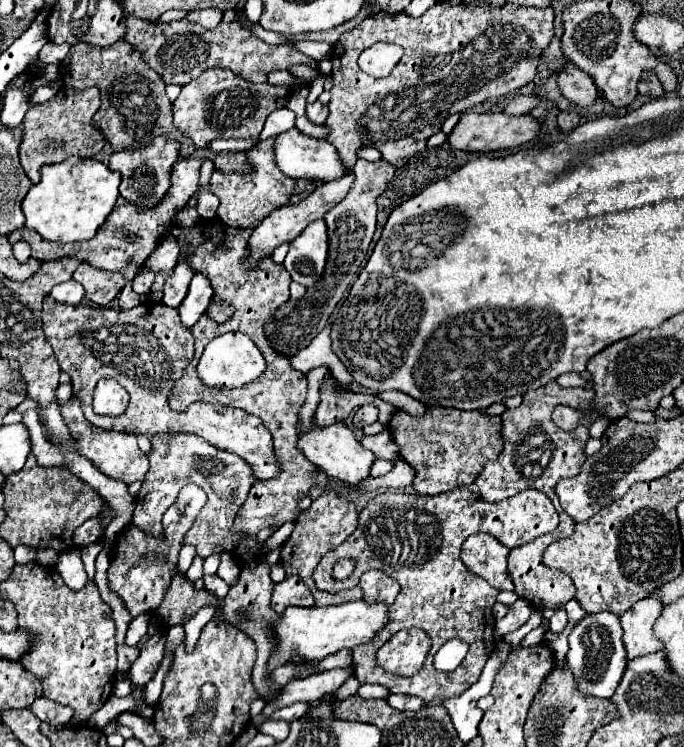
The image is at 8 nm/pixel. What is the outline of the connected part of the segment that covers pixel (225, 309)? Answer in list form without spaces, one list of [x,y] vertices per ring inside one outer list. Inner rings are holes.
[[[214,303],[214,305],[210,305],[208,313],[210,313],[210,317],[214,317],[214,321],[224,323],[232,315],[232,309],[228,303]]]

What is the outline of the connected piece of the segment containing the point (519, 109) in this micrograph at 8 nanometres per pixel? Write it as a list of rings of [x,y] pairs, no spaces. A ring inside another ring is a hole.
[[[516,95],[508,105],[506,105],[506,113],[508,115],[522,115],[522,113],[530,113],[534,107],[540,105],[540,97],[536,95]]]

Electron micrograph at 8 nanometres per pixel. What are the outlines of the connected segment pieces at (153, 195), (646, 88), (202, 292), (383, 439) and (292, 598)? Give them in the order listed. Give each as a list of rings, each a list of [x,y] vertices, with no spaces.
[[[156,137],[154,143],[150,147],[146,147],[146,151],[116,151],[110,157],[110,169],[118,171],[122,175],[122,183],[120,183],[120,195],[138,205],[138,209],[150,209],[154,207],[160,197],[168,191],[168,173],[172,171],[174,161],[178,159],[178,143],[176,141],[166,141],[164,137]]]
[[[646,73],[646,75],[642,75],[642,79],[638,83],[638,93],[648,95],[648,97],[660,97],[660,95],[664,95],[664,89],[662,89],[660,79],[654,73]]]
[[[196,273],[196,275],[192,277],[192,281],[190,281],[188,295],[184,297],[182,305],[178,307],[182,325],[192,327],[192,325],[198,321],[198,317],[206,311],[206,307],[208,307],[208,303],[210,303],[210,297],[212,297],[210,281],[208,281],[202,273]]]
[[[388,431],[364,437],[360,443],[366,449],[370,449],[376,455],[376,459],[390,459],[392,461],[398,457],[398,445],[394,445],[394,439],[390,437]]]
[[[286,577],[284,581],[274,585],[272,609],[280,615],[288,605],[300,605],[300,607],[314,605],[314,597],[312,597],[310,589],[306,589],[306,585],[300,577]]]

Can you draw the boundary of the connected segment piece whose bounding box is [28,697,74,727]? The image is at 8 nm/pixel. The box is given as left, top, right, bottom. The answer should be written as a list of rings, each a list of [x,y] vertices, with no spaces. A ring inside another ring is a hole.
[[[38,697],[38,701],[34,701],[34,705],[28,707],[40,721],[46,721],[48,725],[56,727],[56,725],[64,725],[72,719],[72,709],[64,707],[60,703],[54,703],[46,697]]]

